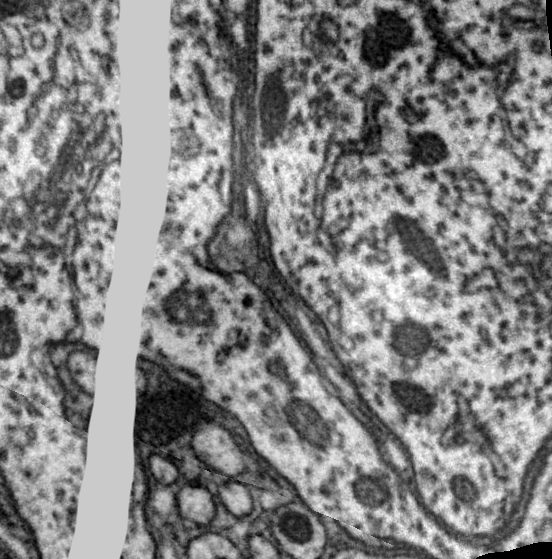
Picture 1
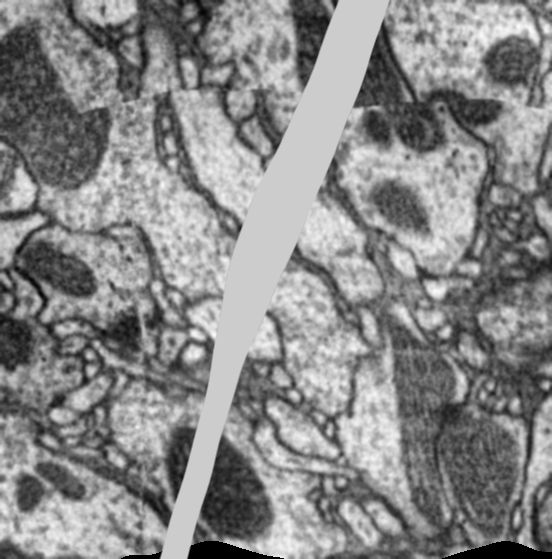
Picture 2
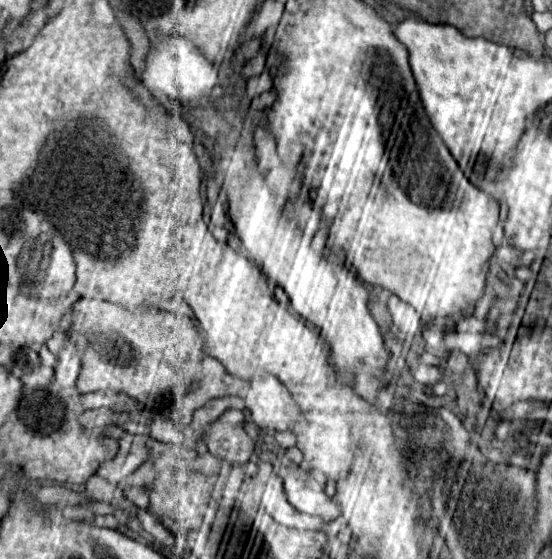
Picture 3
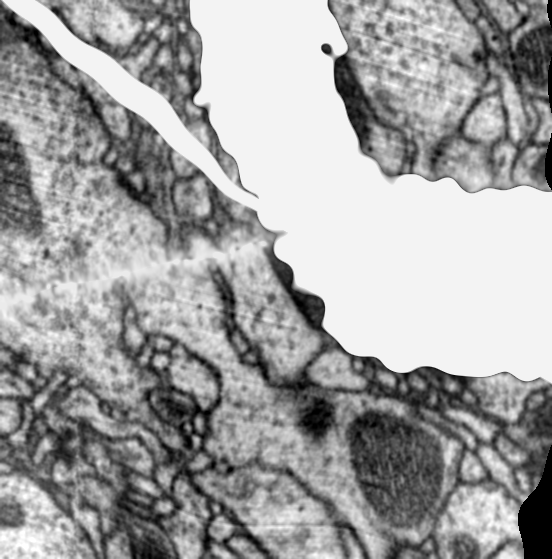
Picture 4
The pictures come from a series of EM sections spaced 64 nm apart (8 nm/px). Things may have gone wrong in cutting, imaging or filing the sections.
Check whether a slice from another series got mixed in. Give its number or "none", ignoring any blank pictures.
1

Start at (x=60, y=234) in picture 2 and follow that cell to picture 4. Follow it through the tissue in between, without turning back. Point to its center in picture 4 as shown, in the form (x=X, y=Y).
(x=63, y=322)

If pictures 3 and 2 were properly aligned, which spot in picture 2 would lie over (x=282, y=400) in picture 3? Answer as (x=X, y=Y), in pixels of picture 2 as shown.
(x=281, y=342)

